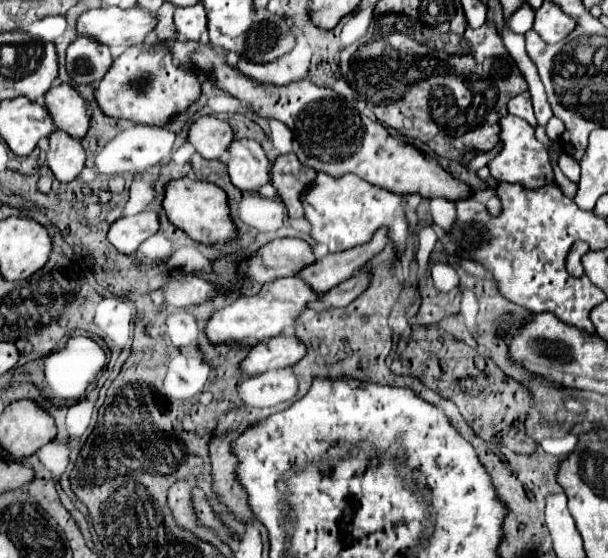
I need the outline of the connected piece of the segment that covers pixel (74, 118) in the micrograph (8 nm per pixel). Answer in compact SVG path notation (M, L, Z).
M69 83L51 87L45 95L45 105L53 117L55 127L75 135L77 139L81 139L91 127L89 105Z

